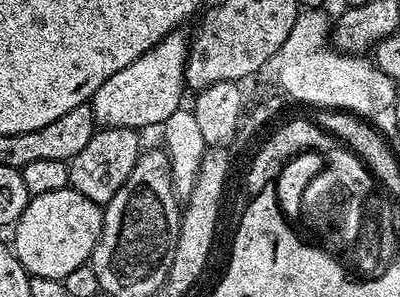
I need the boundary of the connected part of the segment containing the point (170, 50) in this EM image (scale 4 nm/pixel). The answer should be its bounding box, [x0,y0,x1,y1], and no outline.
[88,30,188,129]

